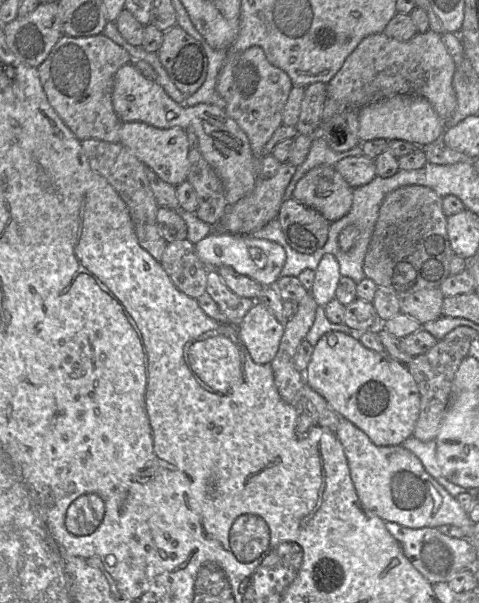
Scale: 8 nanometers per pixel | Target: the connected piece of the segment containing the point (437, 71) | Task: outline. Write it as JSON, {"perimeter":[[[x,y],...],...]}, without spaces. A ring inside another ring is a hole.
{"perimeter":[[[431,29],[418,32],[406,41],[386,36],[383,32],[365,37],[346,58],[341,69],[326,84],[327,97],[341,103],[357,105],[360,108],[367,104],[385,99],[395,94],[418,95],[426,98],[438,116],[445,122],[450,119],[456,108],[456,94],[452,85],[456,62],[448,53],[442,36]]]}

